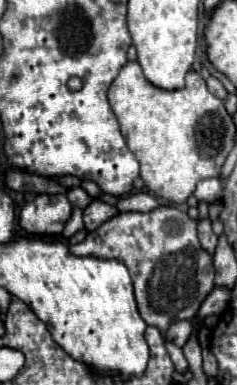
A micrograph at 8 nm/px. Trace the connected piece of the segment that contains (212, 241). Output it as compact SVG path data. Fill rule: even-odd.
M199 220L199 242L201 242L201 246L203 246L209 254L215 252L217 236L215 236L213 230L211 230L211 220Z

